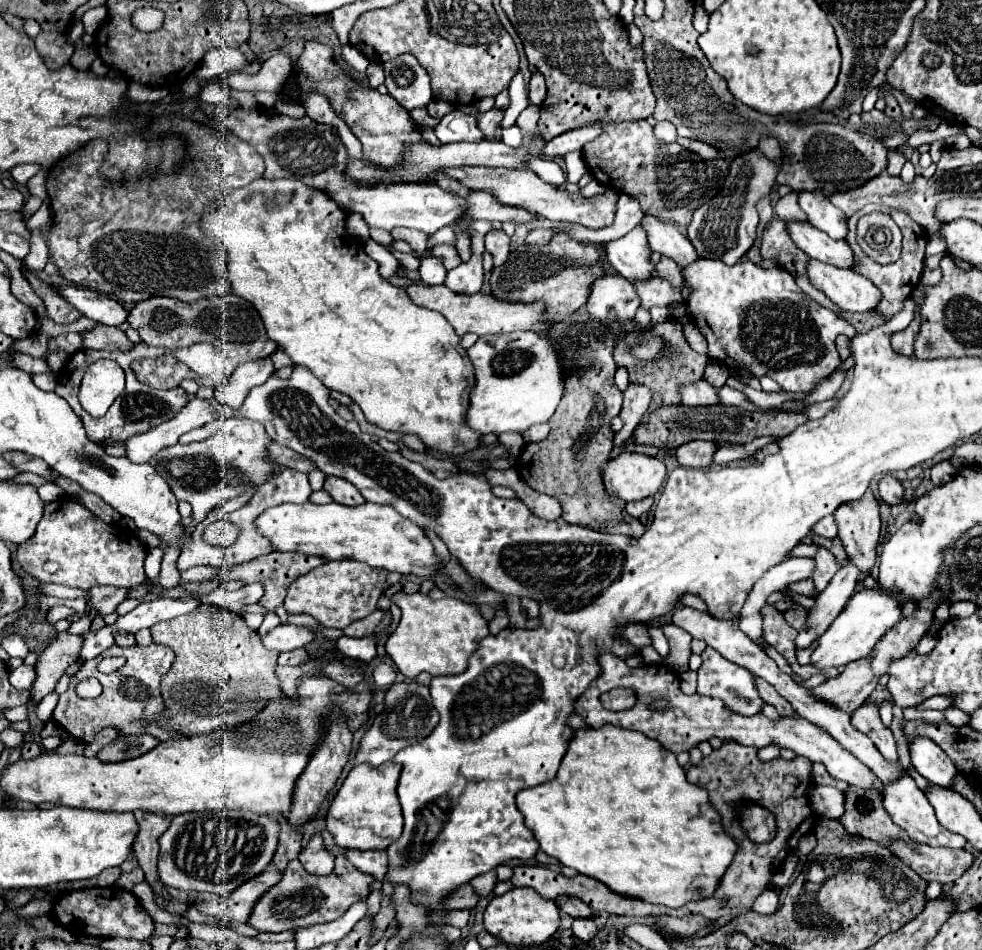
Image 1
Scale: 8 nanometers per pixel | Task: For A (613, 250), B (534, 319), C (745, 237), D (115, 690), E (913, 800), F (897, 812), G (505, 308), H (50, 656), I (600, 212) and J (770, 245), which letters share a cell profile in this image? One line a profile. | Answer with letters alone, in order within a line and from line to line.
A
B G
C
D
E F
H
I
J

